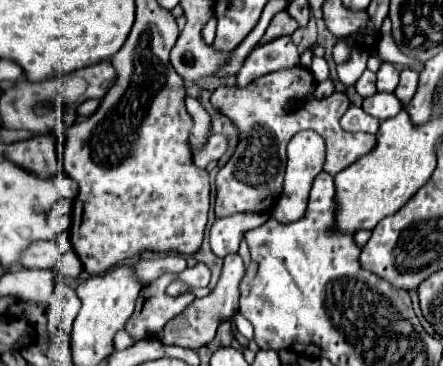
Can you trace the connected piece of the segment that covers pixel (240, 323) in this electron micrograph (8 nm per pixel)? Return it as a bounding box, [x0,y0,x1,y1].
[233,311,254,340]

